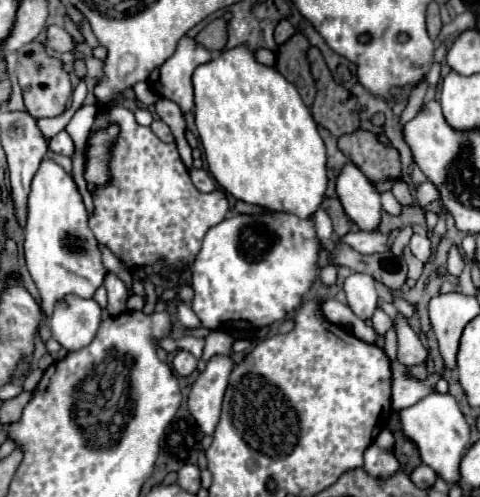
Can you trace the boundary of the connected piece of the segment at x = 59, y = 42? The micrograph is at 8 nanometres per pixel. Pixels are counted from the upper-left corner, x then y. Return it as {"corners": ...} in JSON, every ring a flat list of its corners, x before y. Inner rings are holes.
{"corners":[[51,25,47,29,47,45,53,47,55,51,73,51,75,49,73,37,59,25]]}

